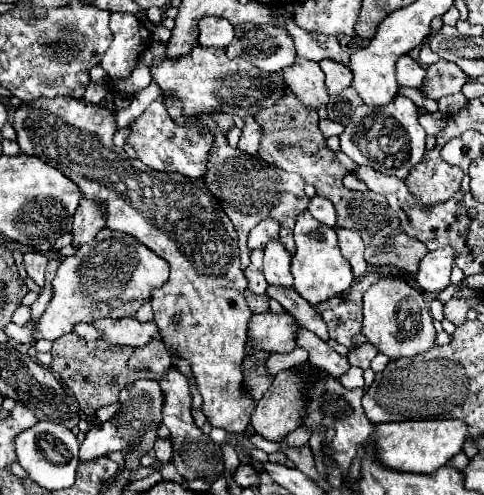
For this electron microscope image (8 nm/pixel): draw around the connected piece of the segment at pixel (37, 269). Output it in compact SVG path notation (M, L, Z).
M24 253L26 273L36 281L36 285L44 287L44 271L48 265L48 257L42 253Z

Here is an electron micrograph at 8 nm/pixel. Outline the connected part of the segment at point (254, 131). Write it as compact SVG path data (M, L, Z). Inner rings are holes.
M244 117L244 127L242 127L242 135L240 135L238 147L252 155L252 153L258 151L260 137L262 137L262 127L254 121L254 117Z

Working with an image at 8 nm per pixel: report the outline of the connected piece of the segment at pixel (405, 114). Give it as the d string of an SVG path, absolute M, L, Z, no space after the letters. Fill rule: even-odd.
M396 97L390 105L384 107L358 107L352 121L340 135L340 149L358 165L406 179L414 165L418 165L424 157L424 139L426 133L418 123L418 107L406 97Z

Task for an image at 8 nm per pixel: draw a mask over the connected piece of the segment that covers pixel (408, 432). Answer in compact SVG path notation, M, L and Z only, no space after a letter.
M402 421L402 423L378 423L372 435L376 453L380 461L396 471L410 473L434 473L446 465L456 453L462 451L464 441L468 439L468 429L464 421Z

